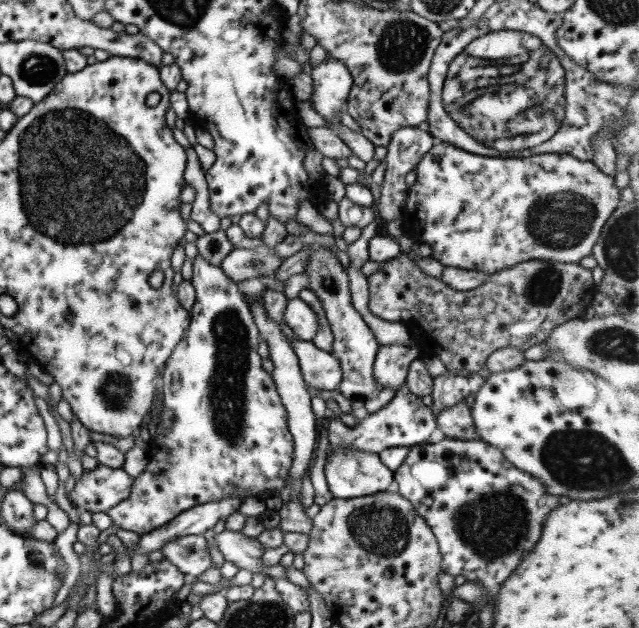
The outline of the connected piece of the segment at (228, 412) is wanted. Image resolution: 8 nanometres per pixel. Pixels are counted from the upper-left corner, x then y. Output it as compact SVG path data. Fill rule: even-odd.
M200 254L194 258L191 281L196 296L190 310L191 322L162 372L159 391L163 392L163 407L155 437L148 448L147 466L134 478L131 494L125 502L116 504L107 512L113 525L140 536L161 528L178 514L197 505L231 495L245 499L279 491L285 486L294 459L288 414L272 375L262 367L262 356L258 353L260 332L243 293L220 266L209 264ZM175 373L180 376L177 380L179 389L173 392L170 384L173 384Z

